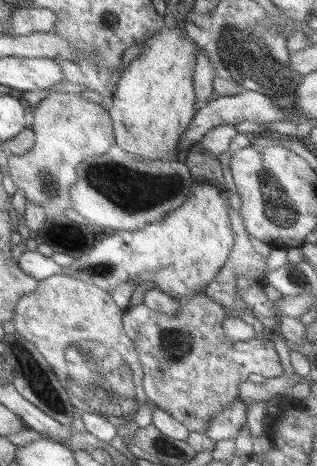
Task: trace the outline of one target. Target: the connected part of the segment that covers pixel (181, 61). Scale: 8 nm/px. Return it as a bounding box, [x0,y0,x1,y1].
[107,25,198,162]

